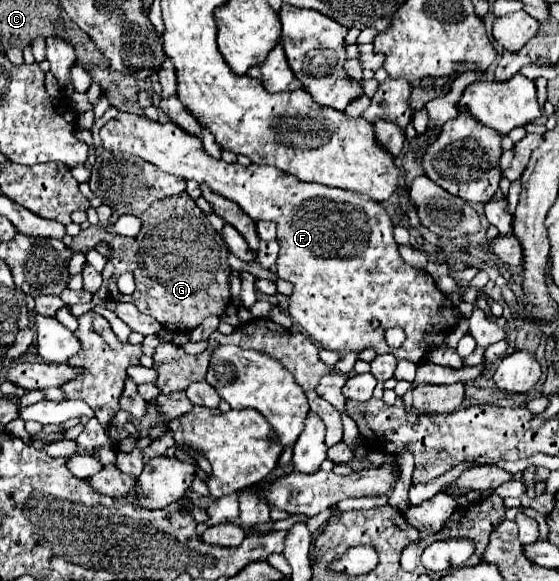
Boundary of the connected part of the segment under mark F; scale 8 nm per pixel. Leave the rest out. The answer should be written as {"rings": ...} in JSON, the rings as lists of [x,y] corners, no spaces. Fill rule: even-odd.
{"rings":[[[119,112],[117,118],[109,120],[99,130],[103,148],[111,154],[133,154],[143,158],[145,162],[155,164],[159,170],[175,174],[183,180],[197,180],[199,184],[205,184],[211,188],[211,192],[221,194],[223,198],[235,202],[247,216],[253,220],[273,220],[277,224],[277,240],[281,246],[279,258],[277,258],[277,276],[283,280],[293,282],[295,290],[289,298],[289,314],[299,328],[303,328],[319,346],[337,350],[341,356],[347,352],[361,352],[365,348],[375,348],[377,354],[387,354],[391,348],[385,342],[385,330],[387,328],[401,328],[407,338],[401,348],[393,348],[391,354],[397,356],[397,360],[407,358],[411,362],[421,362],[427,358],[427,346],[423,344],[425,336],[429,332],[439,332],[453,328],[459,320],[459,314],[451,300],[437,288],[435,280],[427,276],[425,270],[417,270],[409,266],[401,254],[399,244],[393,238],[393,222],[385,208],[377,202],[373,202],[365,194],[355,194],[341,188],[331,188],[323,184],[313,182],[301,182],[295,176],[281,172],[275,166],[241,166],[239,162],[227,164],[225,160],[211,158],[201,140],[191,136],[189,132],[183,132],[173,122],[151,122],[145,116]],[[377,318],[381,326],[375,330],[371,326],[371,320]]]}

